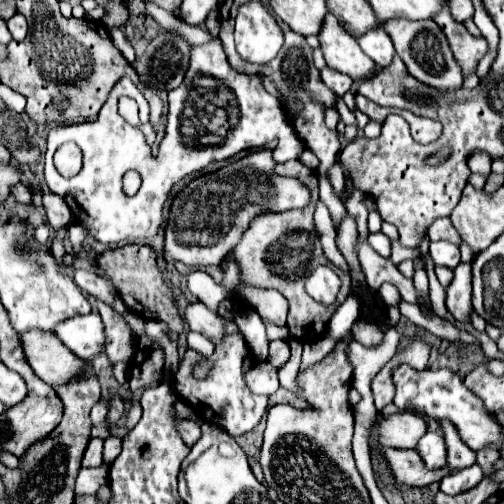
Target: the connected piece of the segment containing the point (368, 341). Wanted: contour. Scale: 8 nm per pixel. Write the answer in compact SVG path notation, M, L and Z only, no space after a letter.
M356 320L352 326L352 338L356 342L360 342L366 348L374 348L378 344L382 344L384 340L384 332L370 320Z

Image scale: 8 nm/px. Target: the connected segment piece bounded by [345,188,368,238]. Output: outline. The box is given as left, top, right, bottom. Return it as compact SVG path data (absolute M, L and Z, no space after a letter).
M353 188L348 200L345 203L347 212L353 216L357 224L357 231L360 238L367 236L367 208L364 204L365 194Z

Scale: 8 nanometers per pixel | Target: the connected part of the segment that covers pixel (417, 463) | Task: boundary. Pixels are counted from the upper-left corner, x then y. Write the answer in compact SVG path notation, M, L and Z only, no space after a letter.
M384 448L382 454L388 460L390 470L398 484L428 486L432 482L440 482L444 476L448 476L452 472L450 468L438 468L438 470L424 468L424 460L420 460L420 454L416 450Z

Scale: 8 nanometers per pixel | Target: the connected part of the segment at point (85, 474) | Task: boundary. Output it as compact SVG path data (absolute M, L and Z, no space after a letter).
M108 466L81 468L76 478L76 494L96 494L108 481Z

